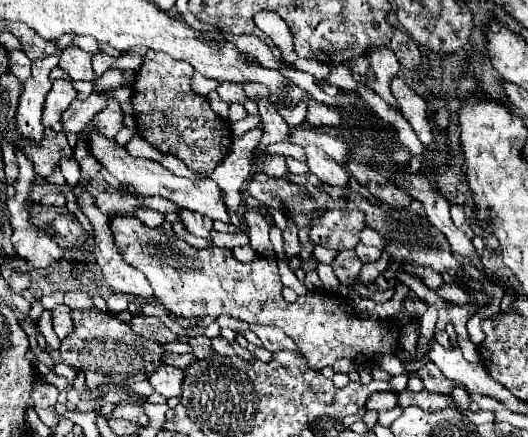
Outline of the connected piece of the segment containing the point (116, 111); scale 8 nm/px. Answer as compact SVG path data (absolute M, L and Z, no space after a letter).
M108 99L106 107L92 119L92 127L98 129L104 137L114 139L116 133L124 127L124 111L116 99Z

